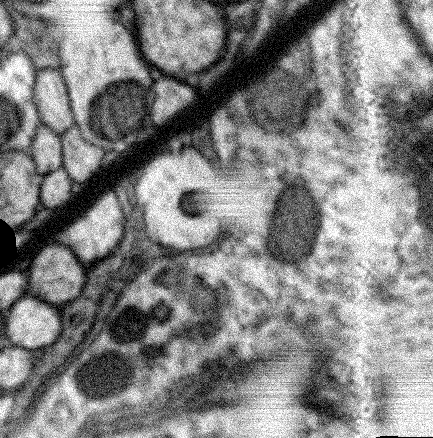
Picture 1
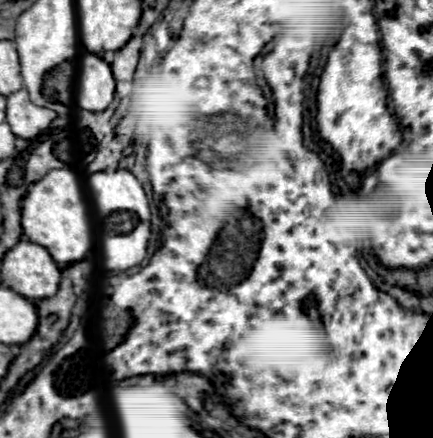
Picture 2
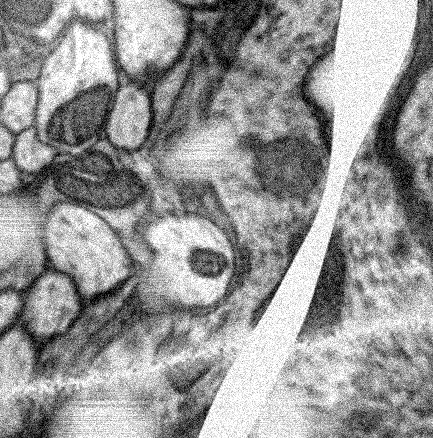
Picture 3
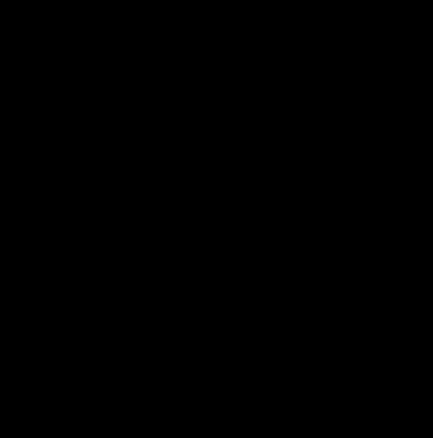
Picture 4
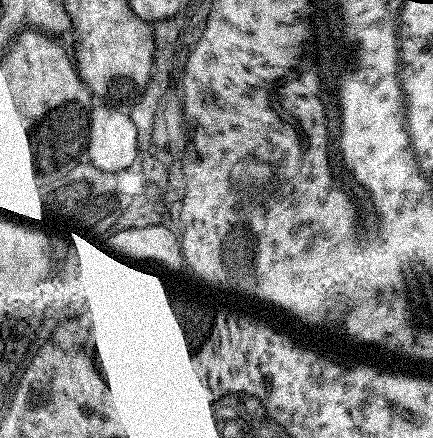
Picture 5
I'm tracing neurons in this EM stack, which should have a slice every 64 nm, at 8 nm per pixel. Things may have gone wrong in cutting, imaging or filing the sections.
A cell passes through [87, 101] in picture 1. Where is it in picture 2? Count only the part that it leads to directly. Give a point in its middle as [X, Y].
[62, 26]

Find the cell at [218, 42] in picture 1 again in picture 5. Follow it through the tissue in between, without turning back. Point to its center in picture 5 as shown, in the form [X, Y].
[114, 52]

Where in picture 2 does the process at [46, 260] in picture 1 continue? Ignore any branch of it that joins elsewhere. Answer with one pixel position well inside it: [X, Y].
[29, 272]

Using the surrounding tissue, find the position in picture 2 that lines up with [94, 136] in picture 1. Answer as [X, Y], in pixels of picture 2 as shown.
[46, 99]

